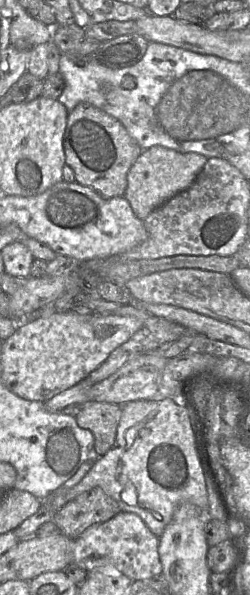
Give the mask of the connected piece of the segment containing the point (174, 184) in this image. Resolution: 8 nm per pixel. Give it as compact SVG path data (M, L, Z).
M153 146L141 152L127 175L127 188L123 195L139 219L164 204L176 194L186 190L195 181L208 158L198 153L181 153L163 146Z

